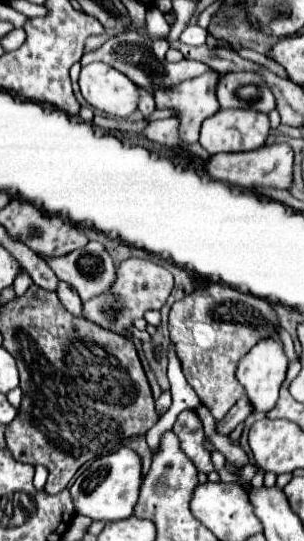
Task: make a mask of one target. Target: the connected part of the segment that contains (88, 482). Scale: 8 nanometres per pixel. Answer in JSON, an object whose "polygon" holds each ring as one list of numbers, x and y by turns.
{"polygon":[[121,448,113,454,97,458,71,486,71,498,75,504,75,512,81,516,87,516,91,520,123,520,133,514,133,508,139,498,141,488,141,458,129,450]]}

